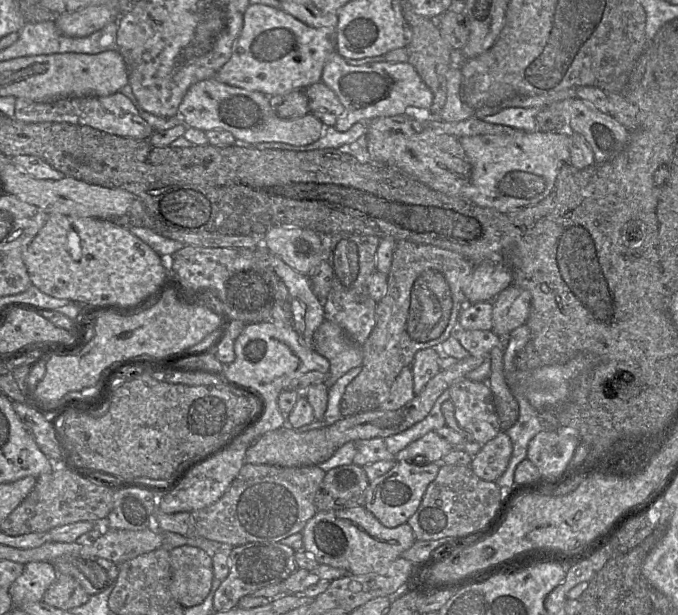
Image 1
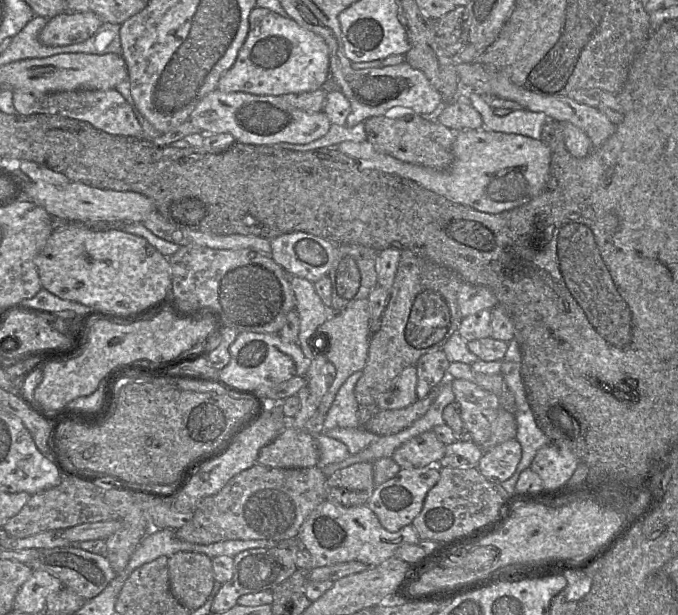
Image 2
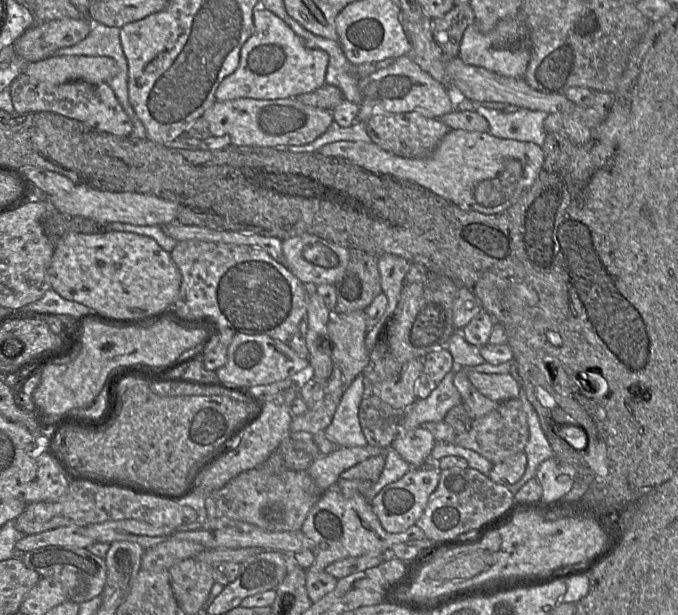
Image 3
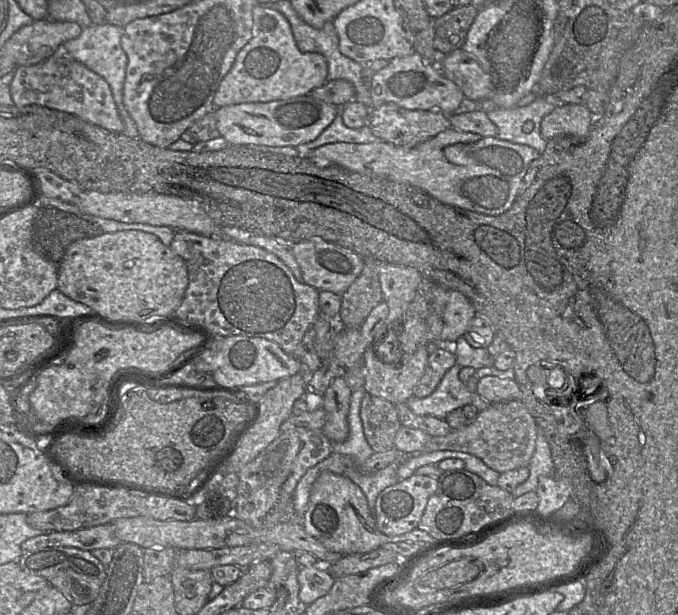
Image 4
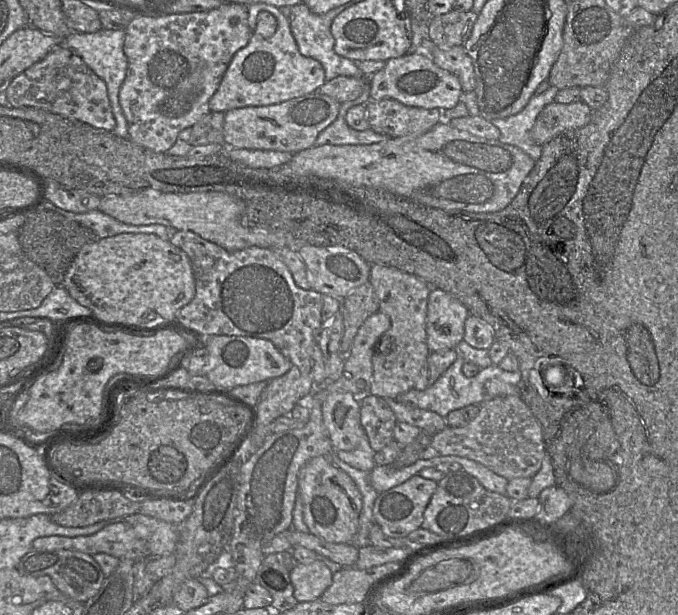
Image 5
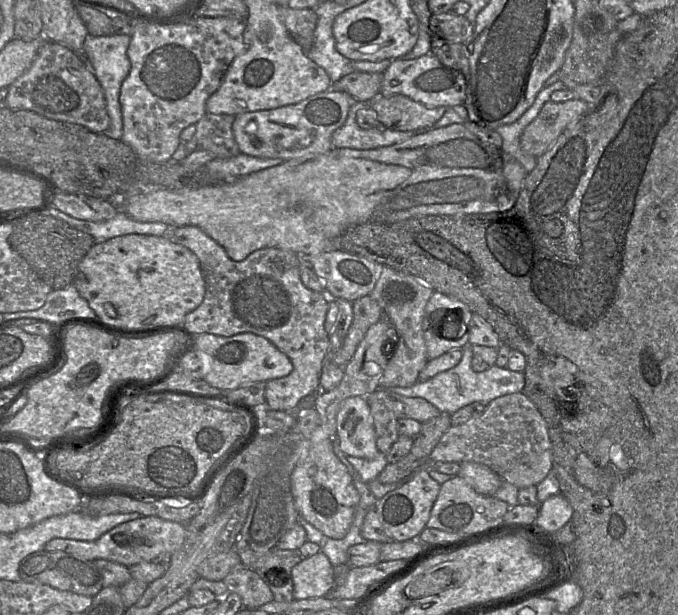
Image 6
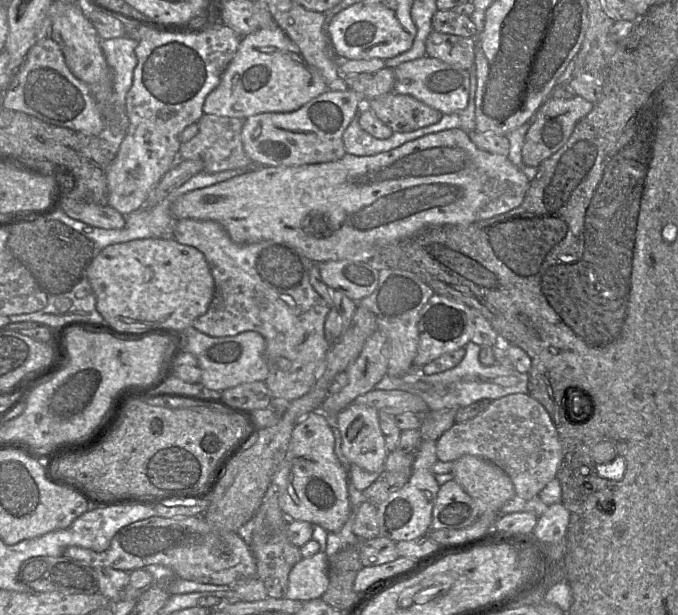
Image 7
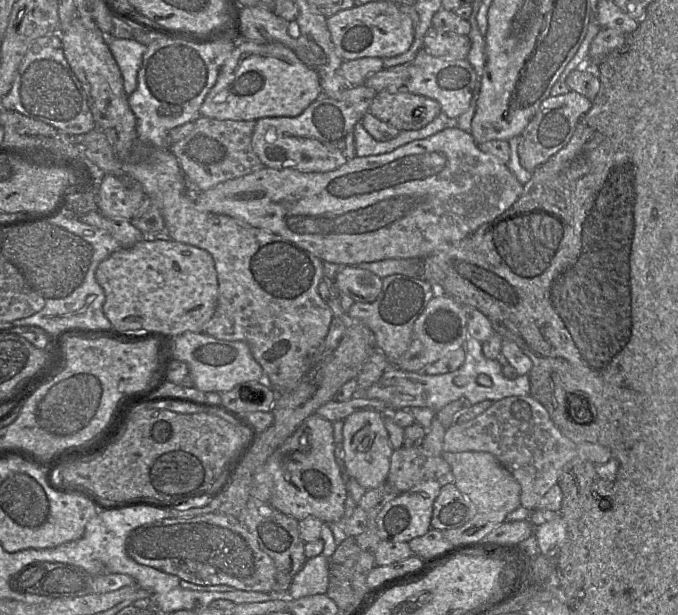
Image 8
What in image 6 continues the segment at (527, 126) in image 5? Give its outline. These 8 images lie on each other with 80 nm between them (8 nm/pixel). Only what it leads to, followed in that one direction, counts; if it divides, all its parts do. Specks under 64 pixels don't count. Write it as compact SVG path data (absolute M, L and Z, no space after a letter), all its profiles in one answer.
M558 81L543 88L536 96L533 104L515 122L498 127L497 132L502 137L502 149L512 155L527 172L531 172L537 163L537 158L525 153L520 146L520 139L524 129L538 115L543 105L548 102L551 95L558 90L565 89L565 85Z

